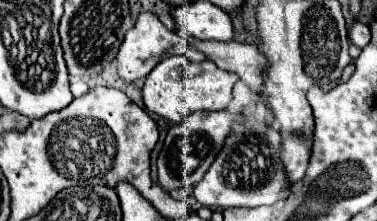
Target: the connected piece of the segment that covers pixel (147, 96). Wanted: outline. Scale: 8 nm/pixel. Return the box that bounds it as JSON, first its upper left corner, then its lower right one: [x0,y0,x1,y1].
[142,55,238,125]

